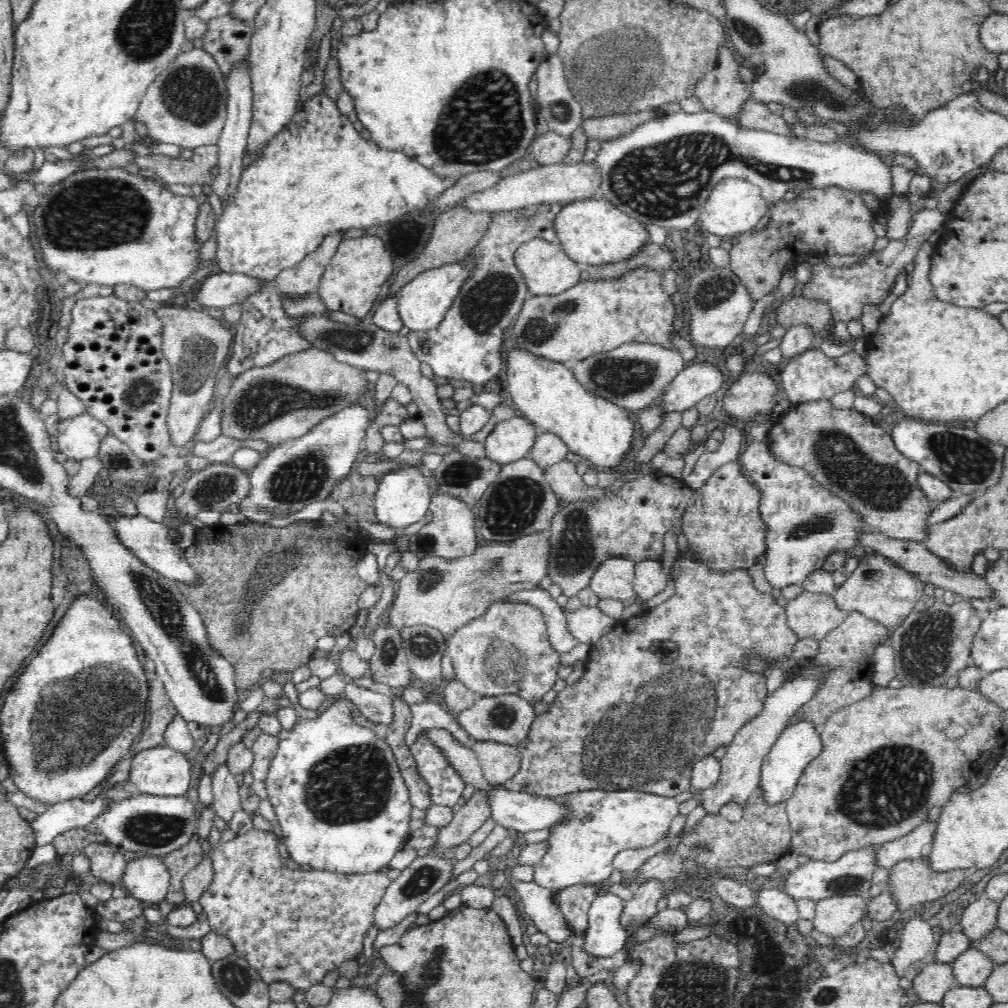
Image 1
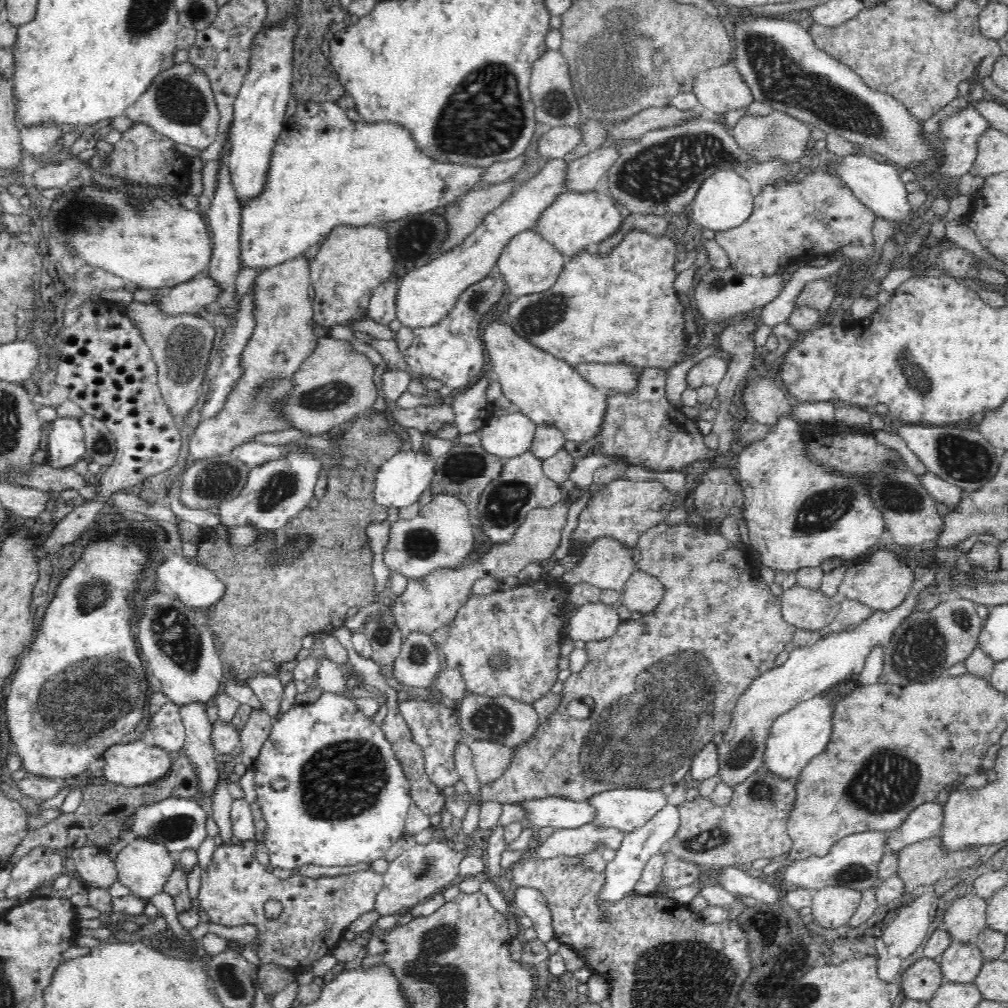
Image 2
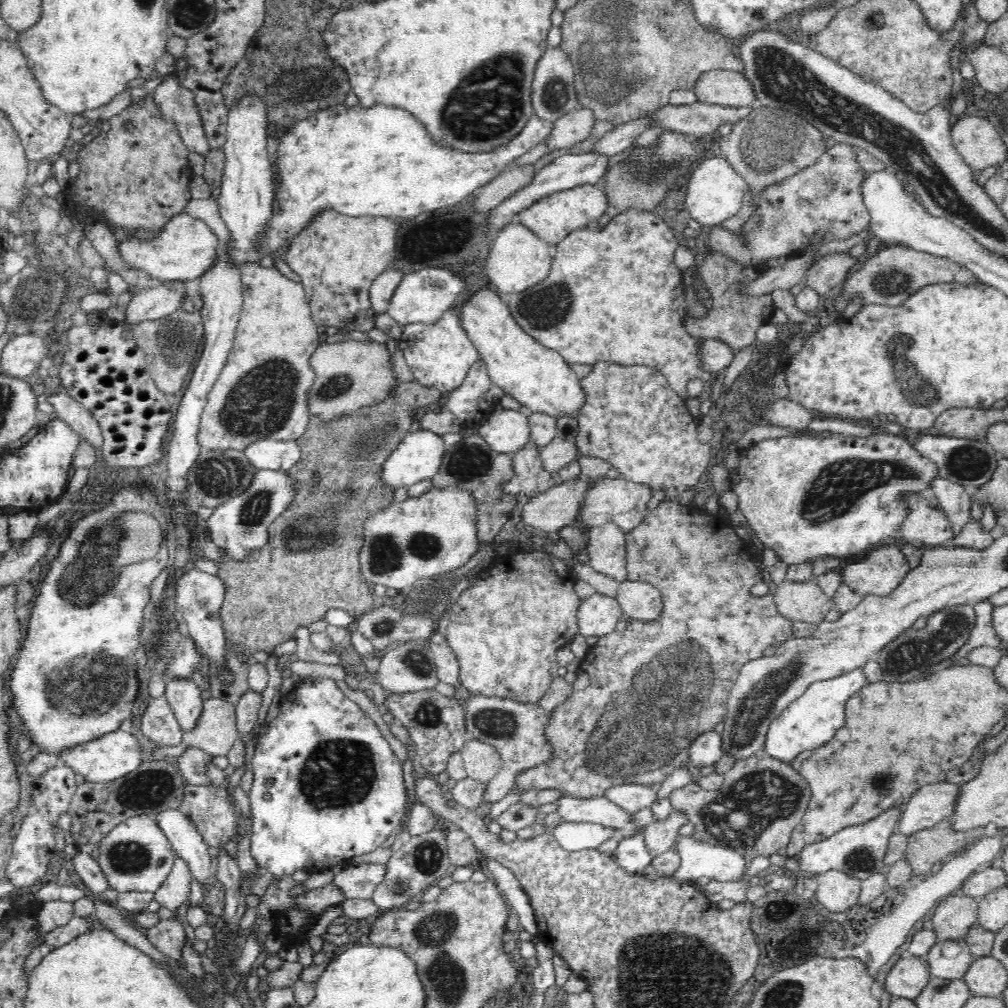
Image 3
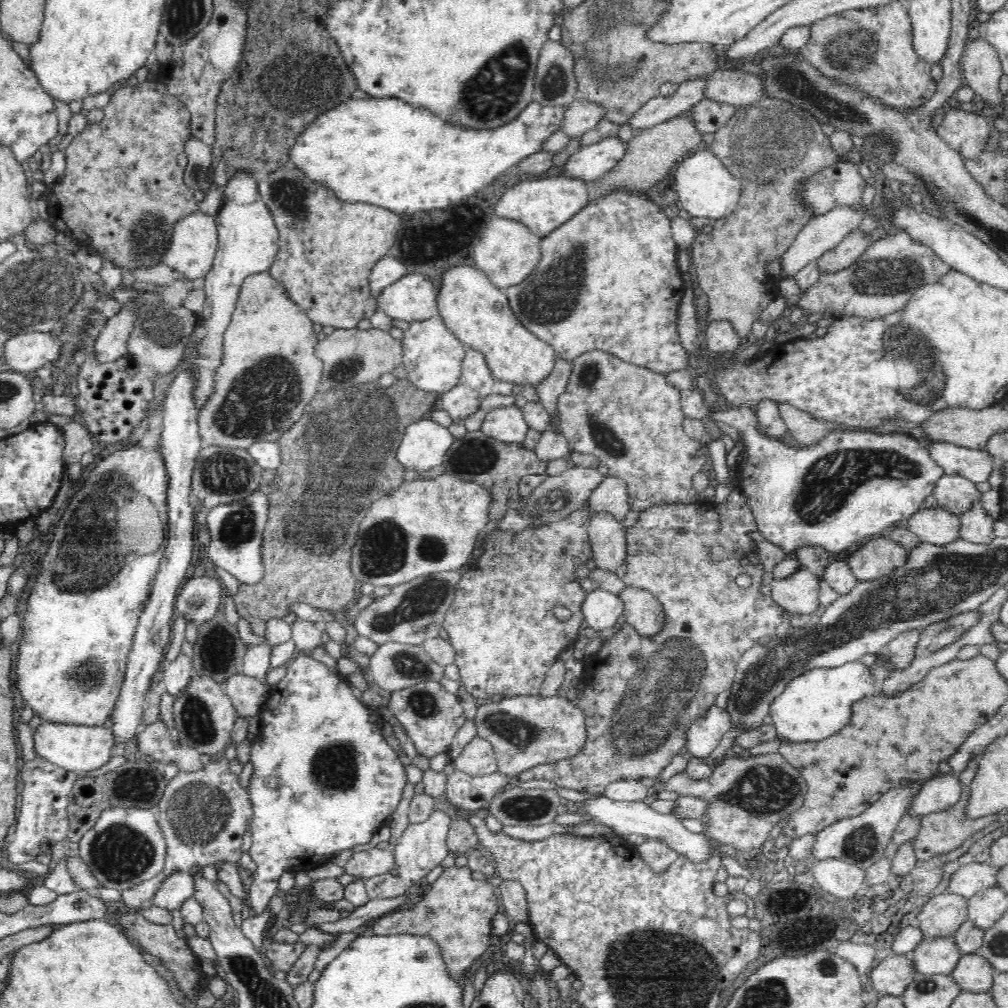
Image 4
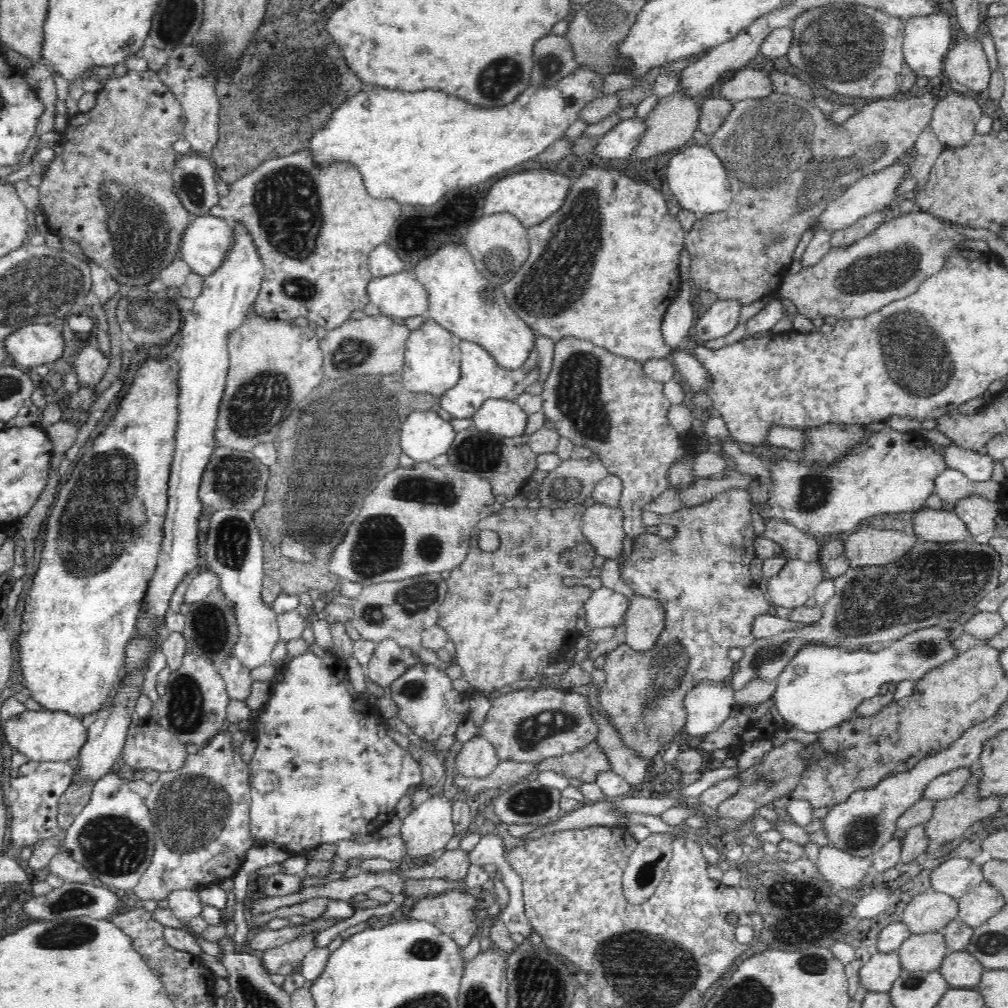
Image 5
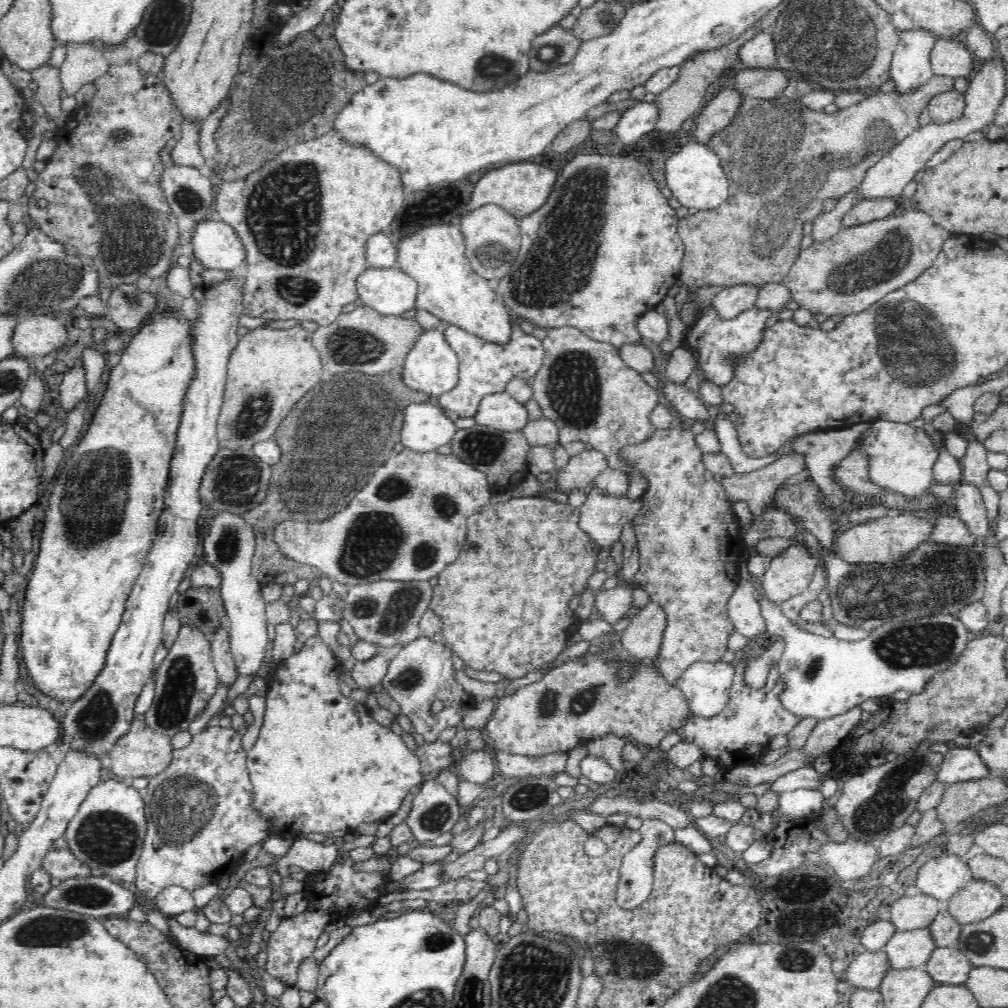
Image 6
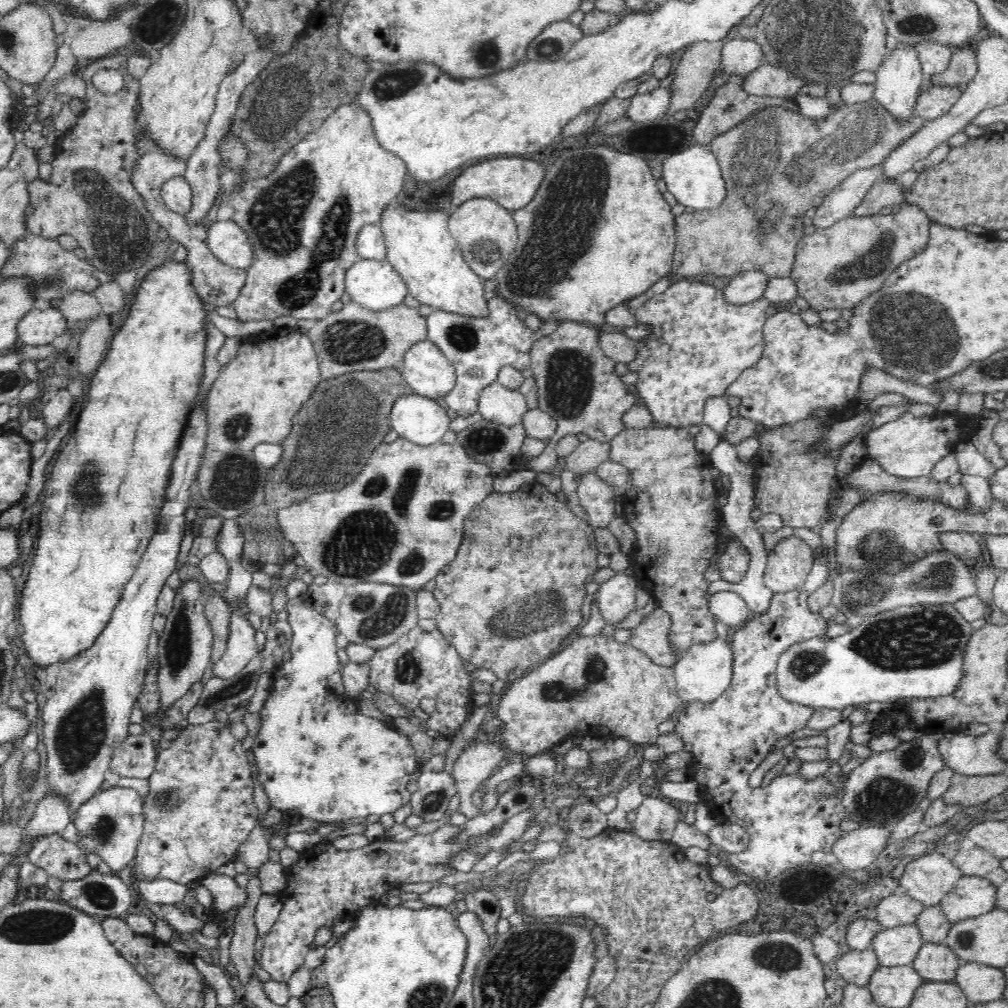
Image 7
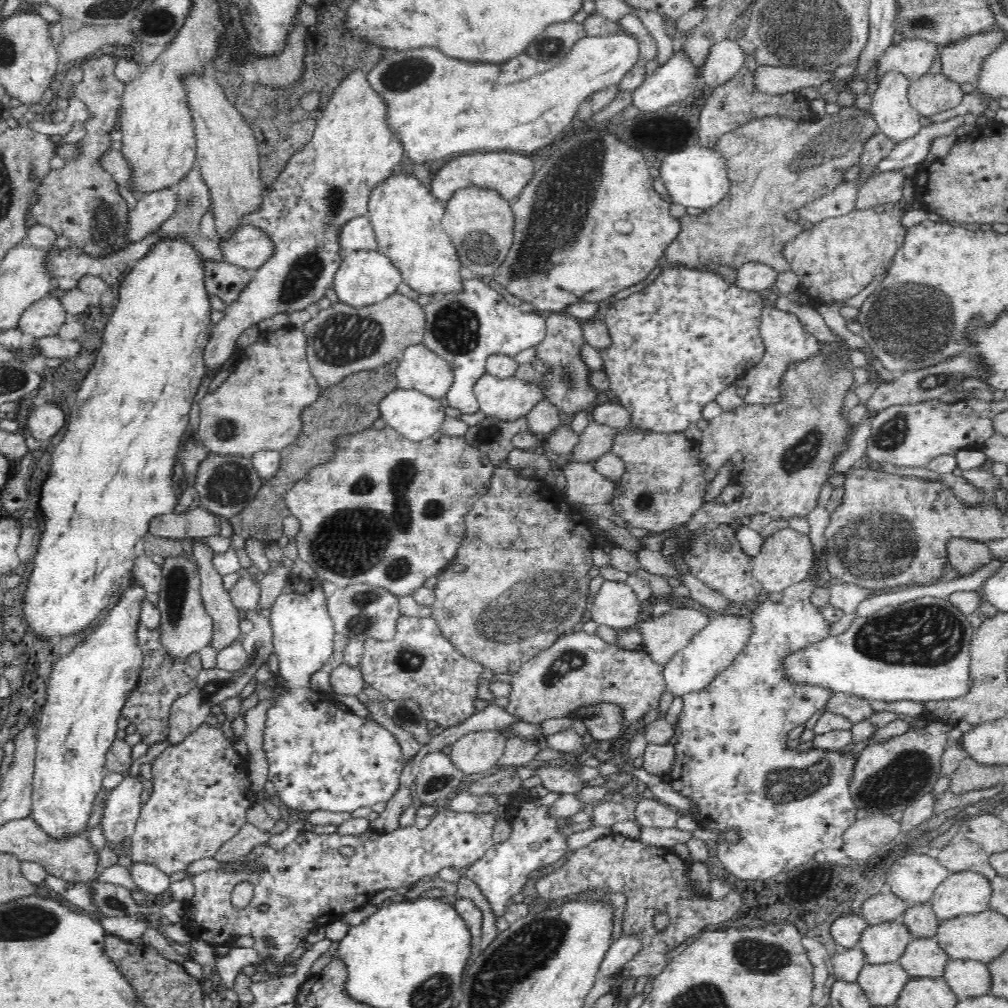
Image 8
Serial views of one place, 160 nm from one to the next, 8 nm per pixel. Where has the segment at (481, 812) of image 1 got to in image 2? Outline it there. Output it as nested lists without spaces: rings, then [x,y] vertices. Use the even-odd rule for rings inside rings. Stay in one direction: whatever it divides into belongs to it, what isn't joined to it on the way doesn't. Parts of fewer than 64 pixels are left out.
[[[660,519],[654,526],[647,528],[630,549],[634,560],[635,569],[640,573],[650,574],[664,586],[663,600],[653,614],[642,618],[644,622],[628,622],[628,626],[619,626],[618,631],[610,638],[600,641],[585,643],[588,655],[586,666],[580,672],[571,673],[563,684],[563,700],[558,708],[539,724],[533,737],[528,742],[520,744],[514,749],[511,765],[490,784],[480,786],[480,799],[492,799],[505,803],[521,804],[526,800],[538,800],[546,797],[566,797],[576,802],[588,801],[595,794],[605,790],[614,790],[619,787],[642,787],[646,789],[659,789],[665,784],[675,785],[689,778],[691,760],[698,751],[714,738],[715,734],[723,734],[729,727],[731,710],[735,704],[735,698],[746,690],[746,682],[750,682],[760,671],[774,666],[777,656],[792,645],[793,636],[797,630],[794,626],[785,622],[781,614],[781,599],[773,596],[771,588],[766,582],[760,580],[758,571],[749,564],[750,558],[744,552],[740,552],[736,546],[724,538],[718,530],[706,528],[694,528],[690,524],[670,524],[666,519]],[[590,697],[594,701],[590,716],[584,720],[577,720],[568,713],[568,705],[572,700]]]

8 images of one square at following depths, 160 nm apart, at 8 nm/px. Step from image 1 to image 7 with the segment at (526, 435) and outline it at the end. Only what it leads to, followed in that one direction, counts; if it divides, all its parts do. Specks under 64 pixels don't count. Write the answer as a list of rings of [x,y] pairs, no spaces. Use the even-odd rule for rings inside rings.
[[[498,381],[485,386],[479,394],[477,411],[482,418],[492,422],[514,426],[523,422],[528,409],[526,397],[519,389],[510,389]]]

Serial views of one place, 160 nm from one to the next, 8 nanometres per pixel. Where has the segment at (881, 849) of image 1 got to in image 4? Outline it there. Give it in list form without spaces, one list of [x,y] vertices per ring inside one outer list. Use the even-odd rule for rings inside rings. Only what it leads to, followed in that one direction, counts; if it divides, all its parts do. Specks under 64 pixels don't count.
[[[938,774],[926,781],[914,798],[910,813],[922,815],[947,809],[958,802],[961,795],[959,775]]]

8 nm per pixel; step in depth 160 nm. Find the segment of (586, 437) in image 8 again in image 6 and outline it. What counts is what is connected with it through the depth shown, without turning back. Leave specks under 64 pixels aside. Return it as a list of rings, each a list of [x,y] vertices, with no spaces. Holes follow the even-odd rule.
[[[584,449],[581,453],[571,456],[564,468],[556,469],[560,491],[575,488],[588,489],[602,470],[609,468],[608,459],[602,451]]]

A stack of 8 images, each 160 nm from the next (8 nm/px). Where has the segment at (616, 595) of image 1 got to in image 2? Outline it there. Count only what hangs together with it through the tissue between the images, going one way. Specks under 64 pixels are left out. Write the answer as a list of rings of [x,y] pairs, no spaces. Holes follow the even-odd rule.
[[[598,535],[586,546],[580,567],[564,573],[562,580],[571,587],[588,582],[598,589],[622,592],[636,571],[631,550],[612,535]]]

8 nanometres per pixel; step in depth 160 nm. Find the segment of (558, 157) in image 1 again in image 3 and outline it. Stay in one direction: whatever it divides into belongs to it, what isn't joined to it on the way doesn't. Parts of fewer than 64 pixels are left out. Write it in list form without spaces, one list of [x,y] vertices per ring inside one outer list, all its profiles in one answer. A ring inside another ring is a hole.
[[[578,107],[554,122],[551,136],[545,140],[554,150],[572,148],[591,134],[595,112],[590,107]]]

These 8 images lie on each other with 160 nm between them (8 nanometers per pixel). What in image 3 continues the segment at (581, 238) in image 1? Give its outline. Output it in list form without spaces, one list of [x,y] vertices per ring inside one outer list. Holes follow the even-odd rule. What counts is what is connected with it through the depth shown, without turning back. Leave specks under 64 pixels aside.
[[[592,184],[554,191],[543,197],[538,197],[529,205],[528,208],[524,208],[524,210],[520,210],[516,214],[516,222],[526,226],[551,246],[561,241],[571,230],[598,223],[599,218],[604,214],[604,210],[606,210],[606,206],[608,206],[603,189]]]

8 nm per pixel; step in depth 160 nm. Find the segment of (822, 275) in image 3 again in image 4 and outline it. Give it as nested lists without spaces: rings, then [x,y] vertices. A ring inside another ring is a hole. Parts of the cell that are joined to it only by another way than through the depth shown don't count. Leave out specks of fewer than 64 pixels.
[[[854,229],[836,246],[828,249],[817,258],[820,274],[824,271],[837,271],[850,266],[870,244],[870,234],[864,230]]]

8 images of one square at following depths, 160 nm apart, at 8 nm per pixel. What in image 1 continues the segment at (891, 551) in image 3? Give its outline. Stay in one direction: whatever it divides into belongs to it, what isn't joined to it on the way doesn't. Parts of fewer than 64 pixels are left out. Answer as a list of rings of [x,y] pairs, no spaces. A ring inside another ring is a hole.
[[[880,554],[865,556],[833,594],[834,601],[845,612],[861,612],[882,624],[888,630],[898,626],[922,598],[925,584],[918,575],[903,570]]]

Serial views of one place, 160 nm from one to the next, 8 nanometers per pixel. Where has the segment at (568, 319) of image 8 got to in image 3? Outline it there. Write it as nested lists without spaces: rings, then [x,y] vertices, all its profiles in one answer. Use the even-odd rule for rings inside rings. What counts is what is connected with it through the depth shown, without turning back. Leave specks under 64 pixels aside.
[[[598,360],[579,380],[583,403],[575,414],[578,420],[574,442],[580,456],[595,456],[606,460],[611,468],[620,472],[628,482],[647,486],[652,492],[662,492],[668,501],[676,501],[680,494],[702,481],[702,474],[711,462],[710,444],[697,439],[697,422],[678,391],[672,389],[668,379],[658,369],[648,366],[623,366]]]

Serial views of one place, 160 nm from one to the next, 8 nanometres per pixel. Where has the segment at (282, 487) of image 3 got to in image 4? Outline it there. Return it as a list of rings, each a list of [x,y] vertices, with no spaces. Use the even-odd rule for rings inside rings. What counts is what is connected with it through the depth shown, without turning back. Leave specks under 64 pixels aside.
[[[256,490],[244,500],[220,504],[207,510],[207,526],[211,539],[207,544],[207,556],[218,568],[240,581],[240,587],[254,587],[266,575],[263,562],[263,530],[267,517],[267,500],[264,490]]]

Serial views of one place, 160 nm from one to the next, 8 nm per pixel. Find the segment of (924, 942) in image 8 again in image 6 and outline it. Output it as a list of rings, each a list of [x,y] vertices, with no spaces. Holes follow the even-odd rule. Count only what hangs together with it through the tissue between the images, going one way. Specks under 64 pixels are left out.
[[[956,946],[934,947],[924,966],[937,984],[962,985],[972,968],[968,959]]]

